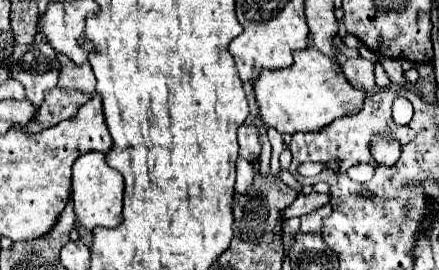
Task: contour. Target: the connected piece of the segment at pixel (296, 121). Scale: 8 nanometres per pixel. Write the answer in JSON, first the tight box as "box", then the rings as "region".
{"box":[251,46,365,134],"region":[[[309,46],[305,50],[295,50],[293,62],[295,64],[279,70],[263,68],[251,84],[265,126],[271,126],[281,134],[317,132],[335,118],[349,116],[363,106],[365,92],[351,88],[343,74],[337,72],[335,62],[323,56],[317,48]]]}

